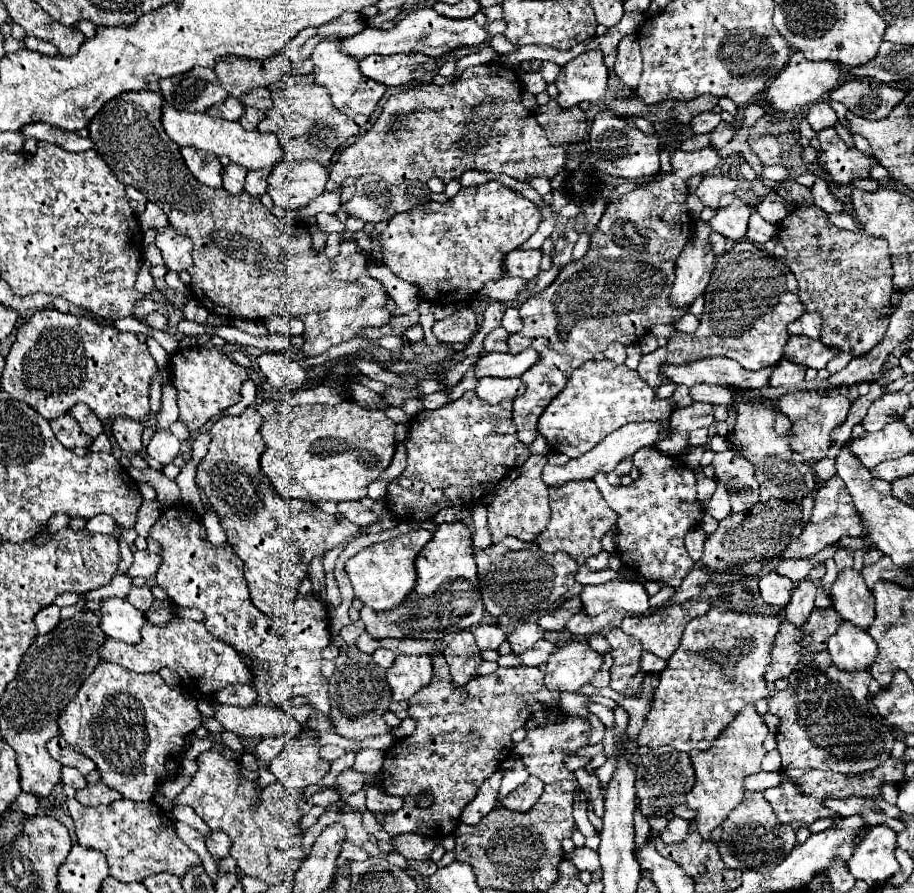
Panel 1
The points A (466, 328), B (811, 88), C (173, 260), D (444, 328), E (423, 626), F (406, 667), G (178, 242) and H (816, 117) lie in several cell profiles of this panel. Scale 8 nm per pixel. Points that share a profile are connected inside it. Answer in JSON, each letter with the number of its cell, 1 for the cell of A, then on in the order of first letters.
{"A":1,"B":2,"C":3,"D":1,"E":4,"F":5,"G":3,"H":6}

